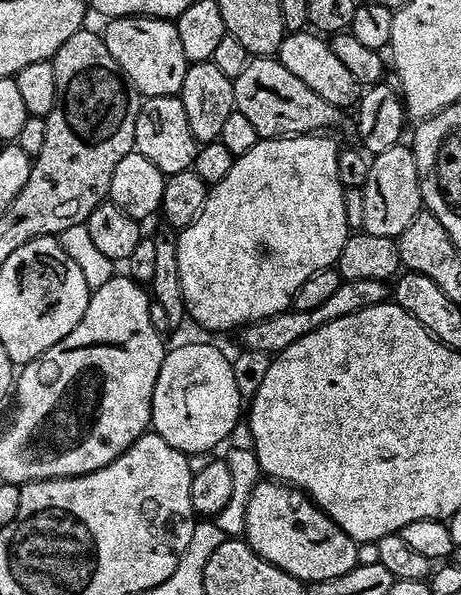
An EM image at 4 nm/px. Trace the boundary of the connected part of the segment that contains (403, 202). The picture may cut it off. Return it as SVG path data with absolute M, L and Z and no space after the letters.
M405 144L394 145L388 151L377 154L370 161L368 179L360 186L362 191L362 214L364 223L362 229L372 235L398 238L416 219L416 215L423 212L422 192L420 191L419 167L415 154L405 149Z

